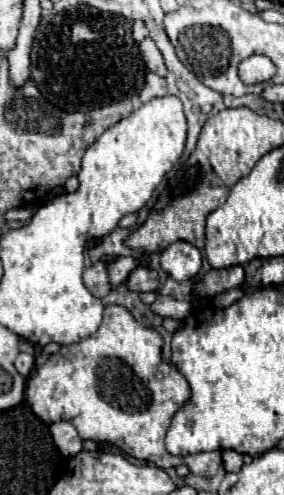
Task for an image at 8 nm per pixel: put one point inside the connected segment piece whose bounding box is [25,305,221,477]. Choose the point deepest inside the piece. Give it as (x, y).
(114, 386)

